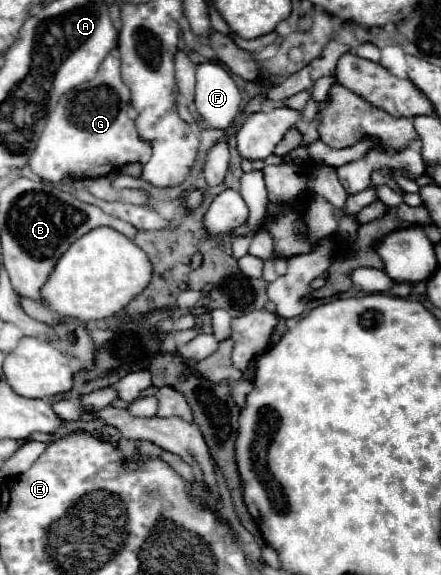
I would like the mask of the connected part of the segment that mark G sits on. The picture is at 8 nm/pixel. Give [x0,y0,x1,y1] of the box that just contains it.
[26,49,150,183]

